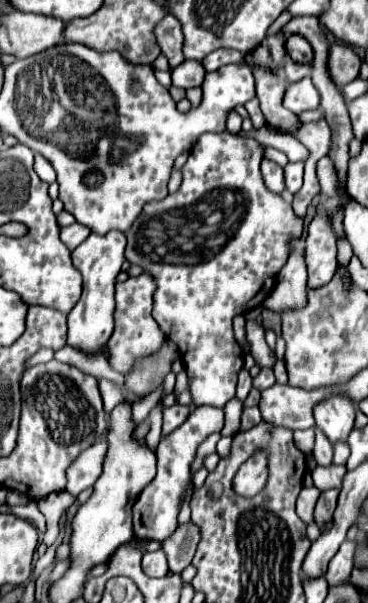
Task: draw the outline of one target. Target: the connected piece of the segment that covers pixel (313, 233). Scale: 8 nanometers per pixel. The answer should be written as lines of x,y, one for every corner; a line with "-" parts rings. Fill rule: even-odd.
333,197
317,207
315,219
309,223
305,239
305,263
309,271
309,287
327,285
337,269
337,237
329,225
329,209
337,209
341,199

